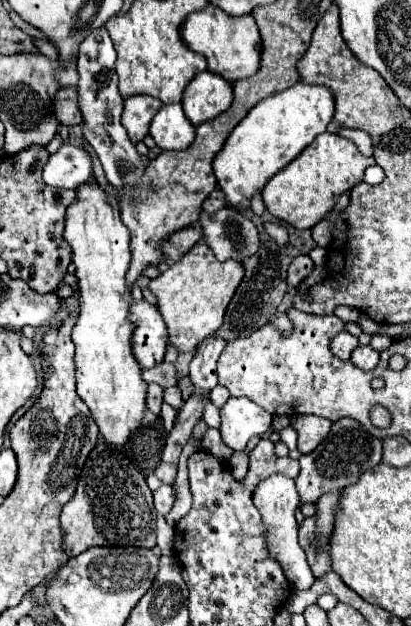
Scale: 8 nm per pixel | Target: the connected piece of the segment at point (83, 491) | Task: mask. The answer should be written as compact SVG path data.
M98 443L80 473L76 495L64 505L60 515L62 527L62 549L68 557L76 557L90 547L114 547L114 545L134 545L134 547L154 547L156 545L156 511L152 505L152 493L146 485L144 475L126 459L120 449L106 443Z

